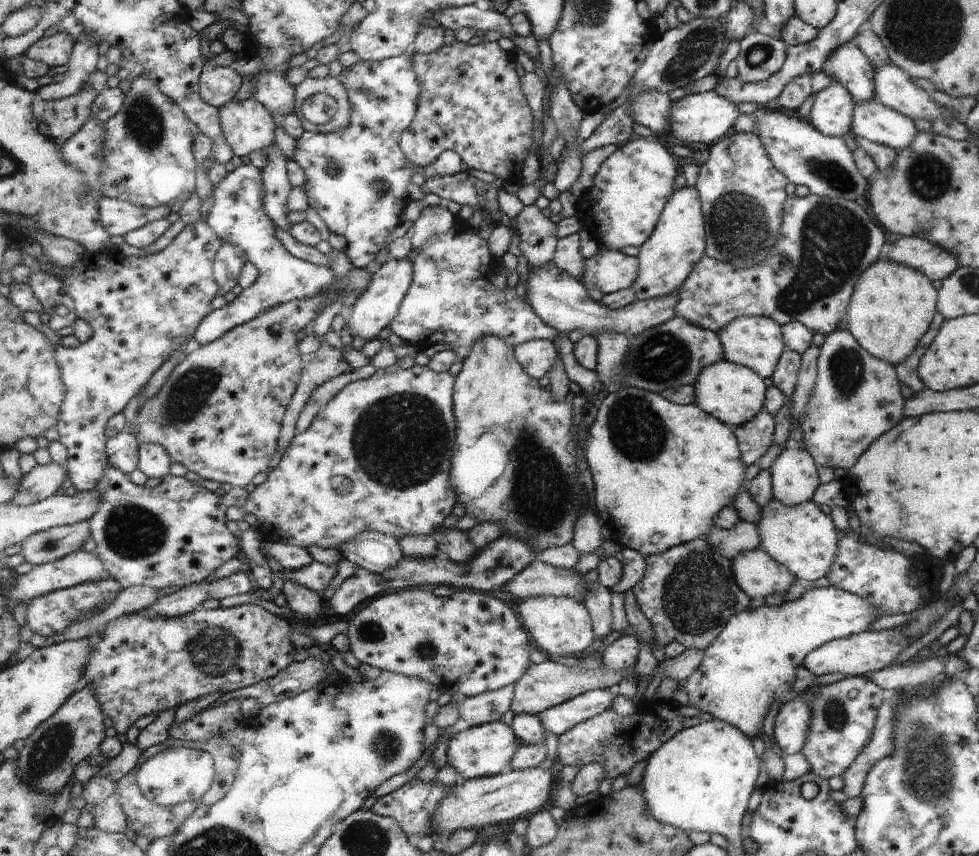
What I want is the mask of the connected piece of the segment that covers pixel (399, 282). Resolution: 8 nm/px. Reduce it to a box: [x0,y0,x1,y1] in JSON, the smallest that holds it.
[348,258,414,340]

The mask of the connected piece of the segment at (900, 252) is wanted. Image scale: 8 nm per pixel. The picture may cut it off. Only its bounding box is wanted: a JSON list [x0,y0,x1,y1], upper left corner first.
[886,237,961,281]

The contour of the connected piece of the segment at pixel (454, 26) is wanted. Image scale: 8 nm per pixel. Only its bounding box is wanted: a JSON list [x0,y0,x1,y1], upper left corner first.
[431,5,517,38]

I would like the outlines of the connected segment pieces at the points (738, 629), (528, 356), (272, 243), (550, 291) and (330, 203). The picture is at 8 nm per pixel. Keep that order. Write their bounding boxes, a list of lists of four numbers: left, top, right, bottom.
[[684,587,878,741],[515,340,559,380],[195,161,333,346],[526,262,679,338],[293,51,467,267]]

